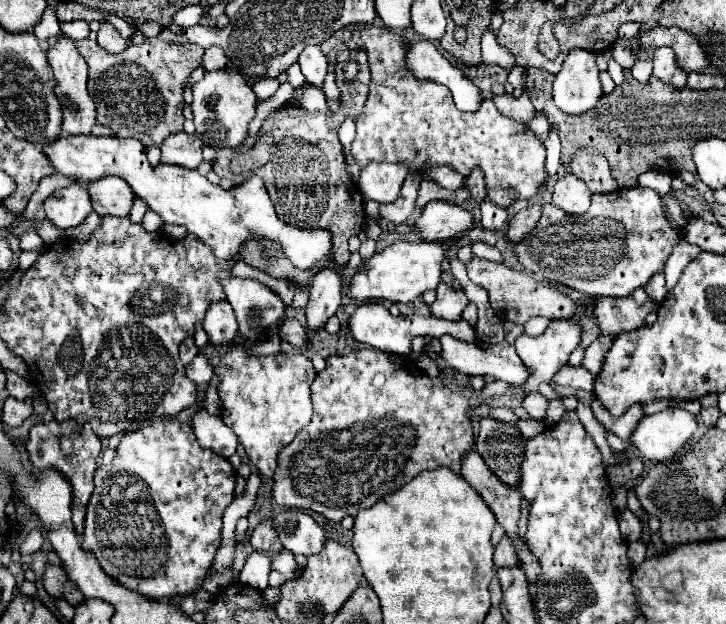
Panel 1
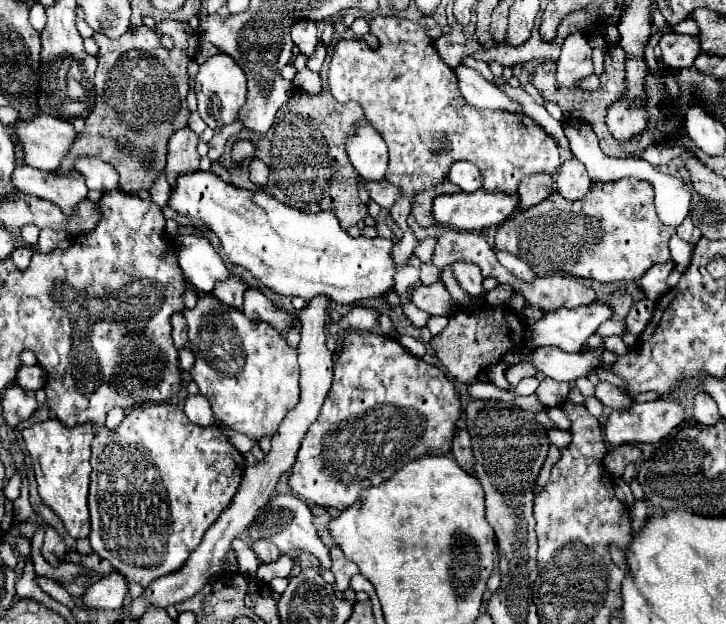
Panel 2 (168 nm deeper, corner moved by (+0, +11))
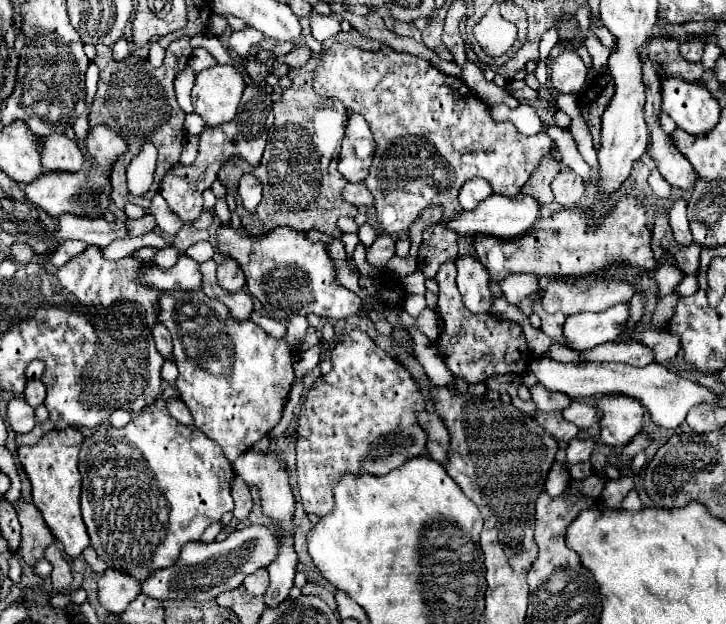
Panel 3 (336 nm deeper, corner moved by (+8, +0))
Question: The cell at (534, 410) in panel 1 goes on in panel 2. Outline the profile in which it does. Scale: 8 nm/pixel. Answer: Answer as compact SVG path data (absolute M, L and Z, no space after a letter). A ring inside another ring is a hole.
M549 377L541 381L539 389L537 389L537 397L541 403L545 403L547 407L557 407L567 399L569 393L569 383L559 383L559 381L551 381Z

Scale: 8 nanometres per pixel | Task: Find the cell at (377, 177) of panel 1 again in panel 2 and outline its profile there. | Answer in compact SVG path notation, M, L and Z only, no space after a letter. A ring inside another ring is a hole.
M361 119L357 129L349 135L347 157L357 173L367 181L385 179L387 169L387 145L371 121Z

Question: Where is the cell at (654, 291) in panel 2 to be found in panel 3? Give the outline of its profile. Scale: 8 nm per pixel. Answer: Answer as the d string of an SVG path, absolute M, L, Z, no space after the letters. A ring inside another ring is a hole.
M659 264L651 276L653 276L655 284L657 284L657 294L667 296L667 294L673 292L673 288L681 282L681 278L685 274L673 264Z

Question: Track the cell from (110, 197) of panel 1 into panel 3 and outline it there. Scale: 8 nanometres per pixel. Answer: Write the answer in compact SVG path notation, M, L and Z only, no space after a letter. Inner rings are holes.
M47 136L43 138L43 168L45 172L79 172L83 168L83 154L75 140L67 136Z

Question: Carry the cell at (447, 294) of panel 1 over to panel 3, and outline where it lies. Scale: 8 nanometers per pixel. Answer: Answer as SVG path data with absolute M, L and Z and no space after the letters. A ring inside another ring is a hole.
M463 256L455 262L457 266L457 288L461 292L463 304L479 314L479 312L489 312L491 302L495 296L489 292L489 276L483 264L471 256Z

